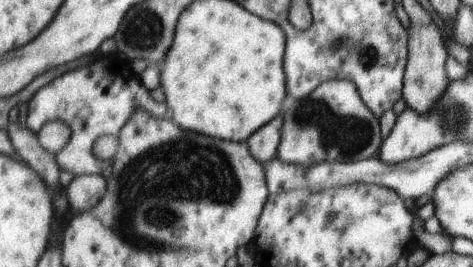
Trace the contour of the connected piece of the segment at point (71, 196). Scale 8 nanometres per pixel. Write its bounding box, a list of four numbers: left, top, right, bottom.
[65,174,107,213]

